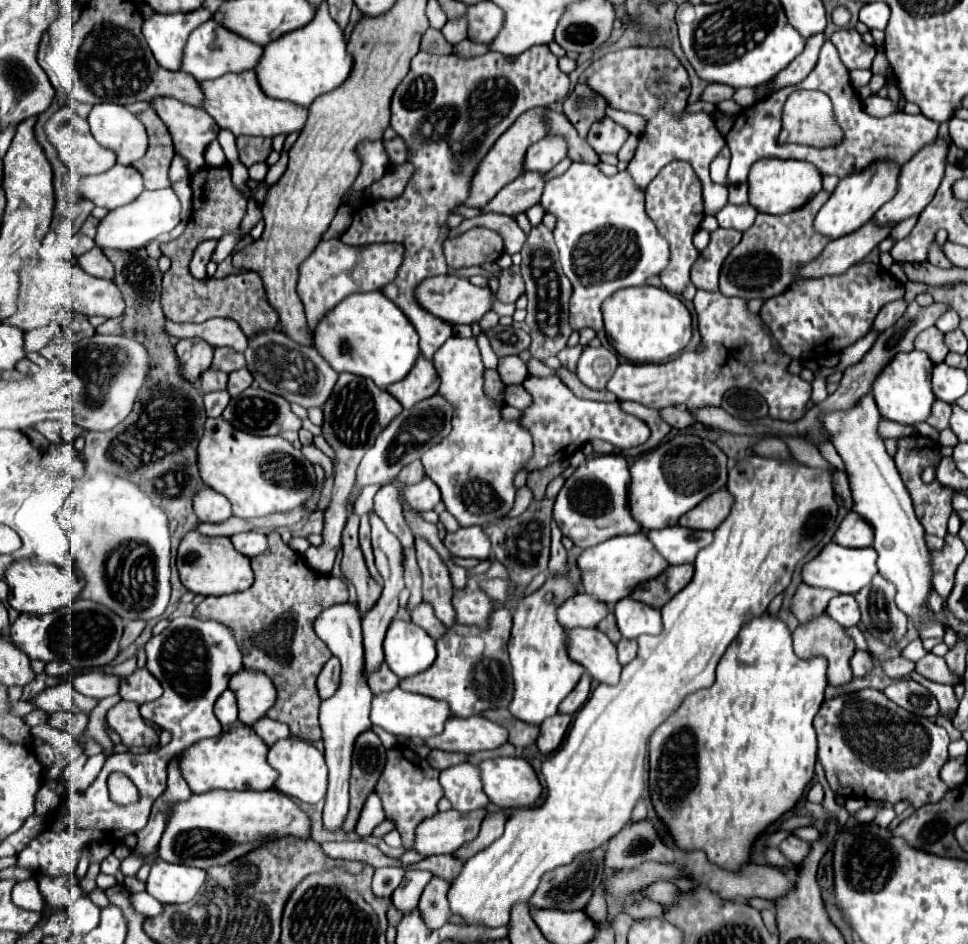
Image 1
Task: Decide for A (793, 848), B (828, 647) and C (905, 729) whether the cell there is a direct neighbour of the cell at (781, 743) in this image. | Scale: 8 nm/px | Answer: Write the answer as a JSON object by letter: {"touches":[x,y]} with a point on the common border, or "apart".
{"A":"apart","B":{"touches":[810,658]},"C":{"touches":[814,729]}}

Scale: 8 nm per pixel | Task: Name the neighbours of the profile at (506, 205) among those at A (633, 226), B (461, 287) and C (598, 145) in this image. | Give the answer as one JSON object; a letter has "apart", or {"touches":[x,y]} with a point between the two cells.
{"A":{"touches":[542,192]},"B":"apart","C":"apart"}

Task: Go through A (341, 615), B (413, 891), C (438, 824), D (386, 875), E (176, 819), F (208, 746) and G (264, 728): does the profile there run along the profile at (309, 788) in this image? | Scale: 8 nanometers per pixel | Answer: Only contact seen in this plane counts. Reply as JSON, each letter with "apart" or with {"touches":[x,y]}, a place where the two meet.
{"A":{"touches":[327,774]},"B":"apart","C":"apart","D":"apart","E":{"touches":[282,793]},"F":{"touches":[272,767]},"G":{"touches":[278,740]}}

